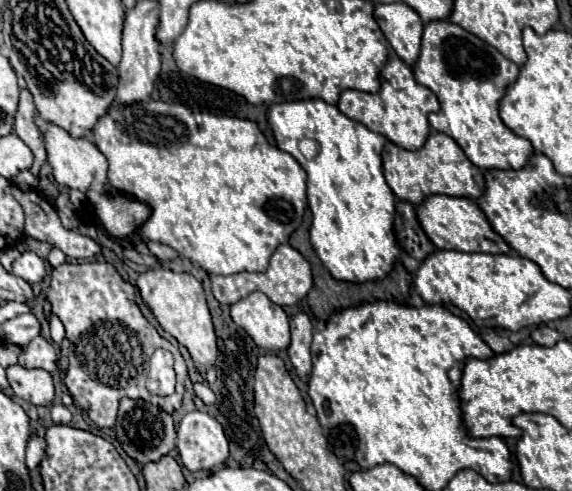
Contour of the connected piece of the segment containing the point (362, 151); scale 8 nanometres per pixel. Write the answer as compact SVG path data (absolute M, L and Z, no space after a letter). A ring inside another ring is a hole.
M320 98L270 104L268 124L276 146L292 154L306 170L306 194L312 210L310 242L322 264L338 280L366 282L384 278L398 260L396 238L392 238L394 194L382 172L382 146L386 138L350 120L336 106ZM300 138L312 138L320 144L318 156L306 160L298 150Z

